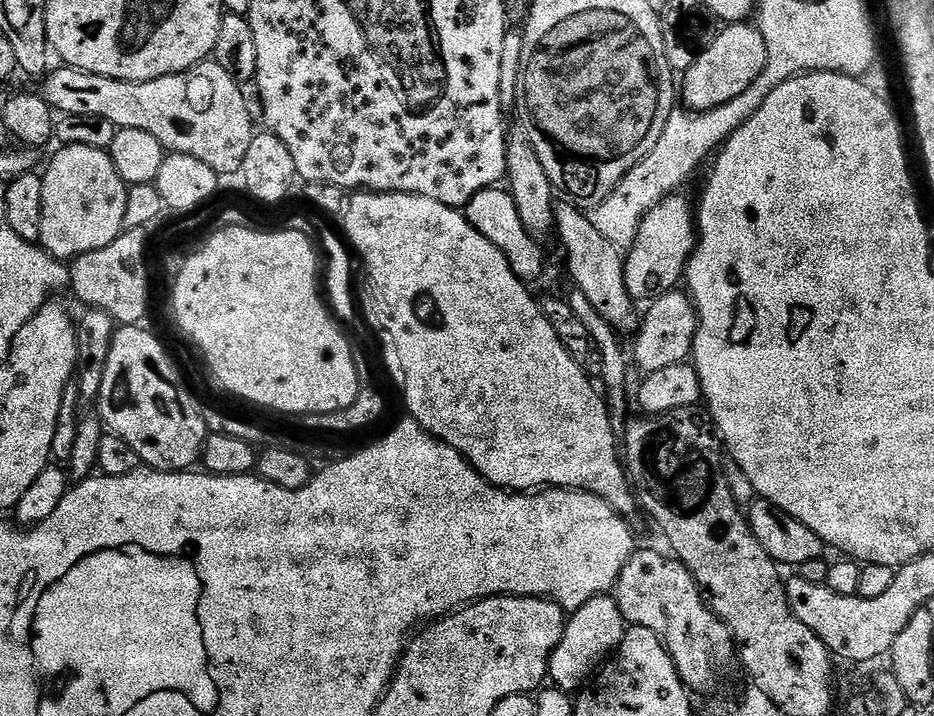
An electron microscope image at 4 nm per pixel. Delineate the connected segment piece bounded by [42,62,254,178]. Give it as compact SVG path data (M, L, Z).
M205 62L185 72L154 78L150 82L126 82L90 74L77 68L59 67L53 67L42 80L44 101L57 113L65 116L106 118L106 122L114 122L118 130L146 130L146 134L154 134L154 138L158 138L158 142L162 142L169 153L177 152L190 158L198 158L198 162L206 162L206 166L210 166L224 178L234 175L235 172L237 175L243 169L246 150L250 150L254 135L252 112L248 109L247 98L244 97L245 89L234 78L230 78L230 74L222 70L222 66Z

